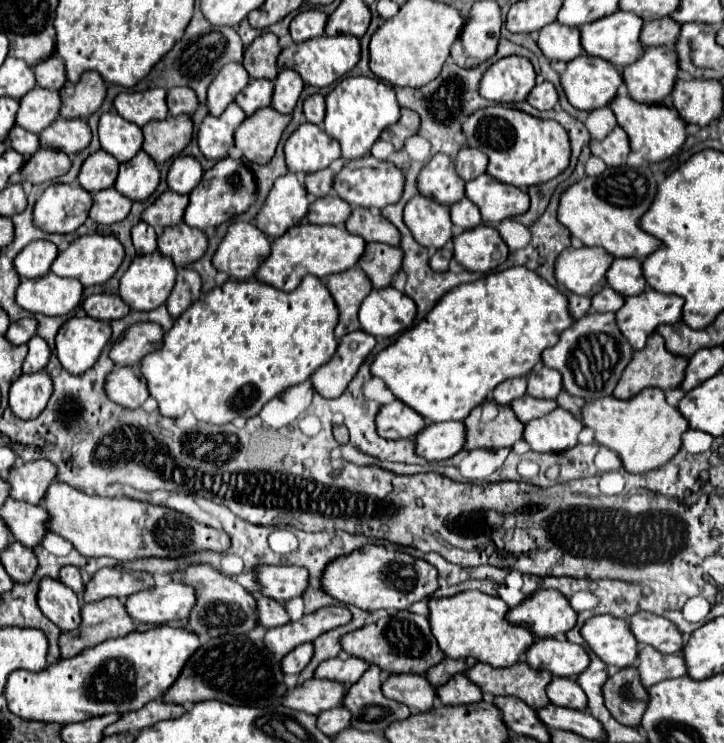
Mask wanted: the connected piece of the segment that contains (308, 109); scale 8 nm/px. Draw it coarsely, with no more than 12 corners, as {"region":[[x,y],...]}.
{"region":[[324,96],[304,102],[304,116],[312,124],[324,120]]}

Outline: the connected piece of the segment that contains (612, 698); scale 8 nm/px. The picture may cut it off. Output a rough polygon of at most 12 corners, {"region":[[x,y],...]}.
{"region":[[636,666],[604,684],[610,714],[638,726],[648,694]]}

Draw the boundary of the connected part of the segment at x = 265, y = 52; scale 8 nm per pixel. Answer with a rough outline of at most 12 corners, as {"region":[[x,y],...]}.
{"region":[[258,36],[244,54],[252,78],[276,80],[278,38]]}

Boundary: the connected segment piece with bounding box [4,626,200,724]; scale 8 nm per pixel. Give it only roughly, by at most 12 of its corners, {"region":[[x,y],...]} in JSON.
{"region":[[156,626],[12,672],[18,718],[56,724],[162,698],[198,646]]}

